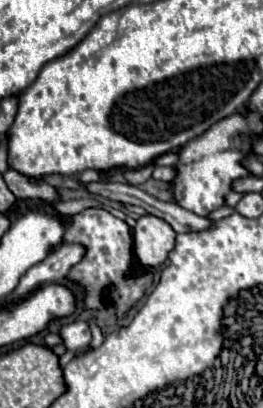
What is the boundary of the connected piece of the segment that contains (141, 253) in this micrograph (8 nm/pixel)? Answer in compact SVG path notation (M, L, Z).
M142 216L132 230L136 266L150 270L160 266L174 248L176 232L156 216Z

